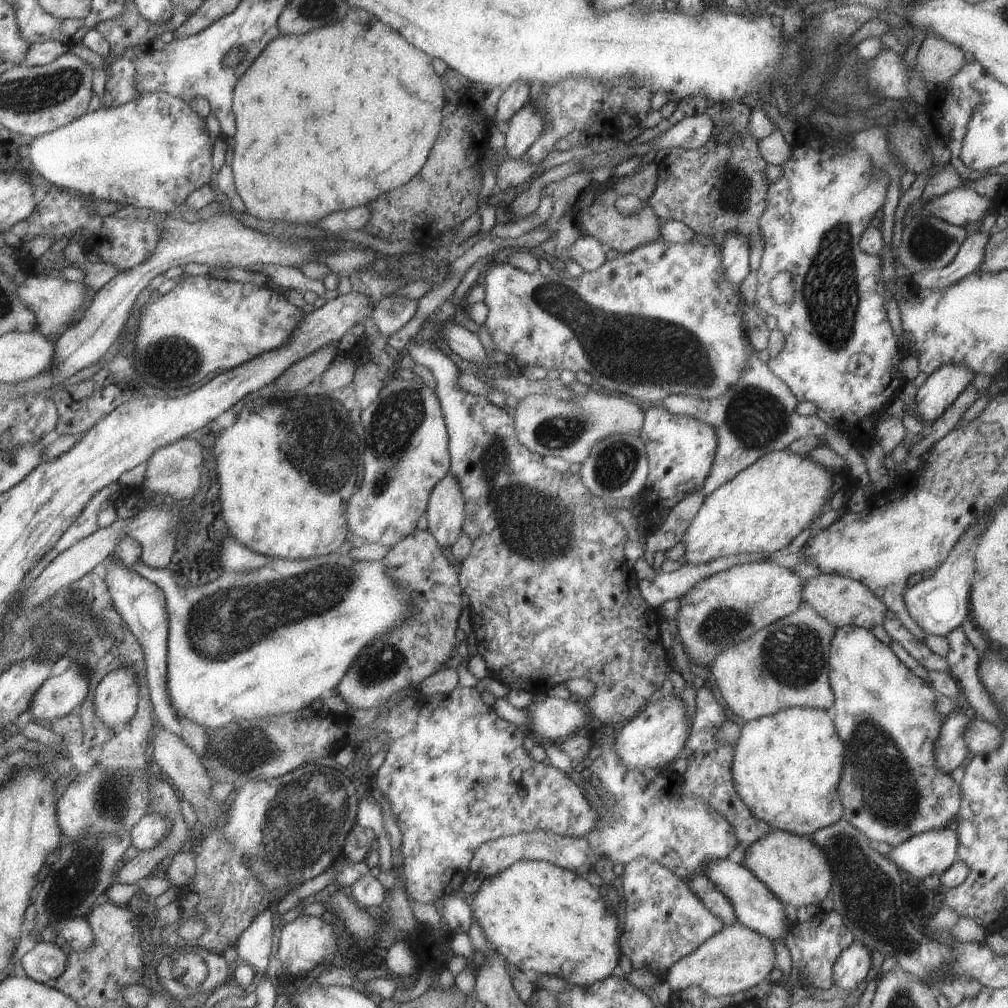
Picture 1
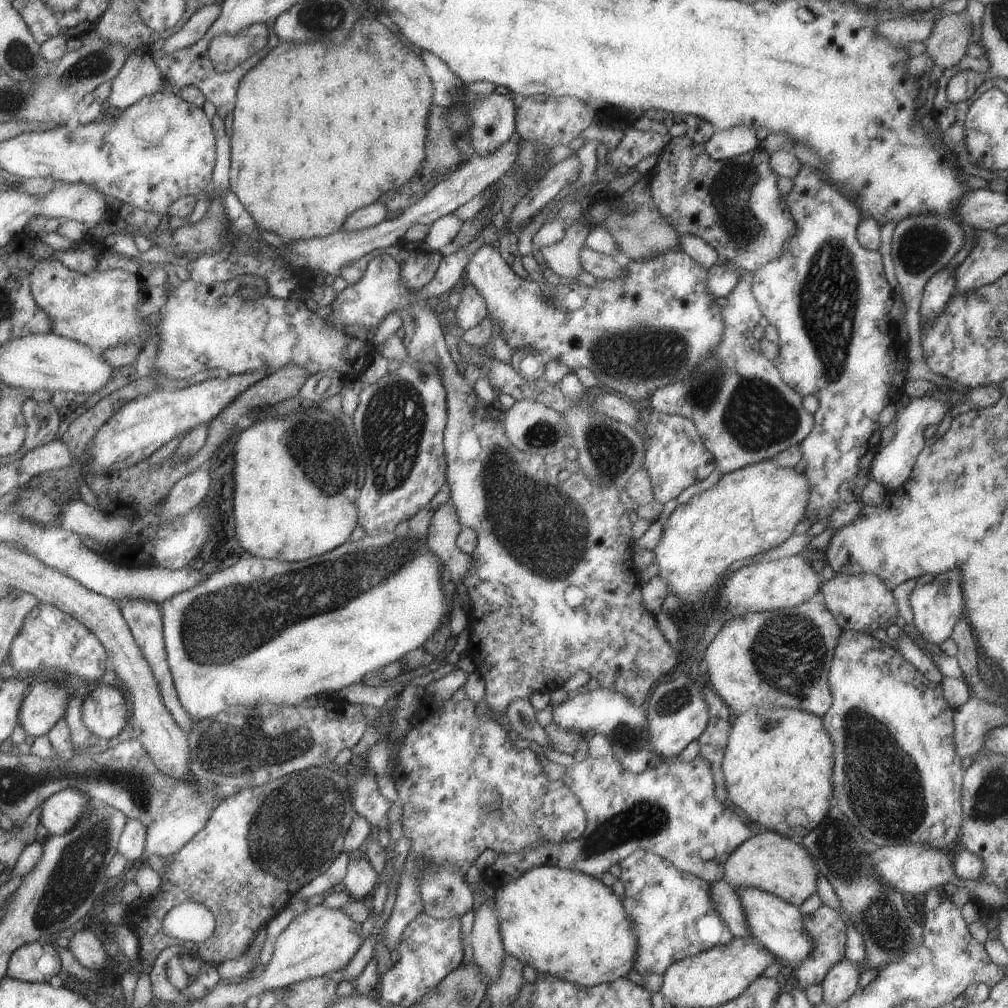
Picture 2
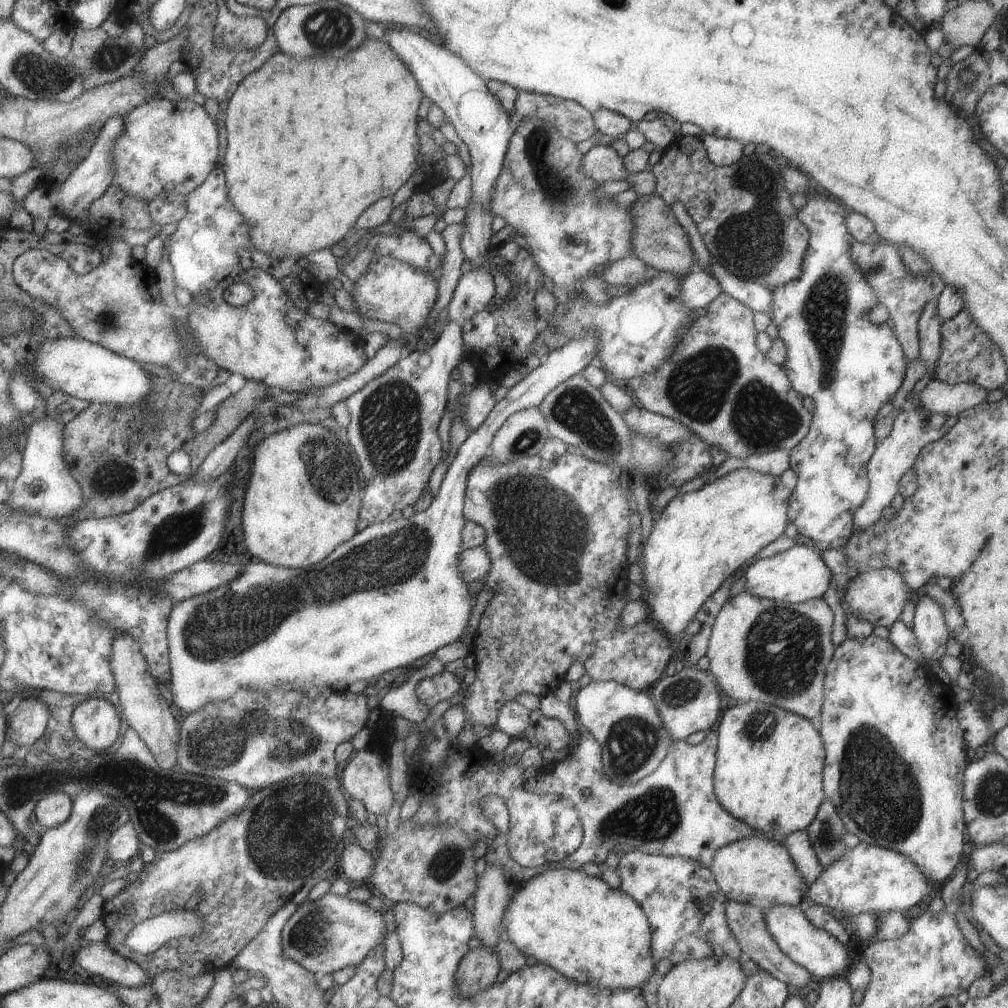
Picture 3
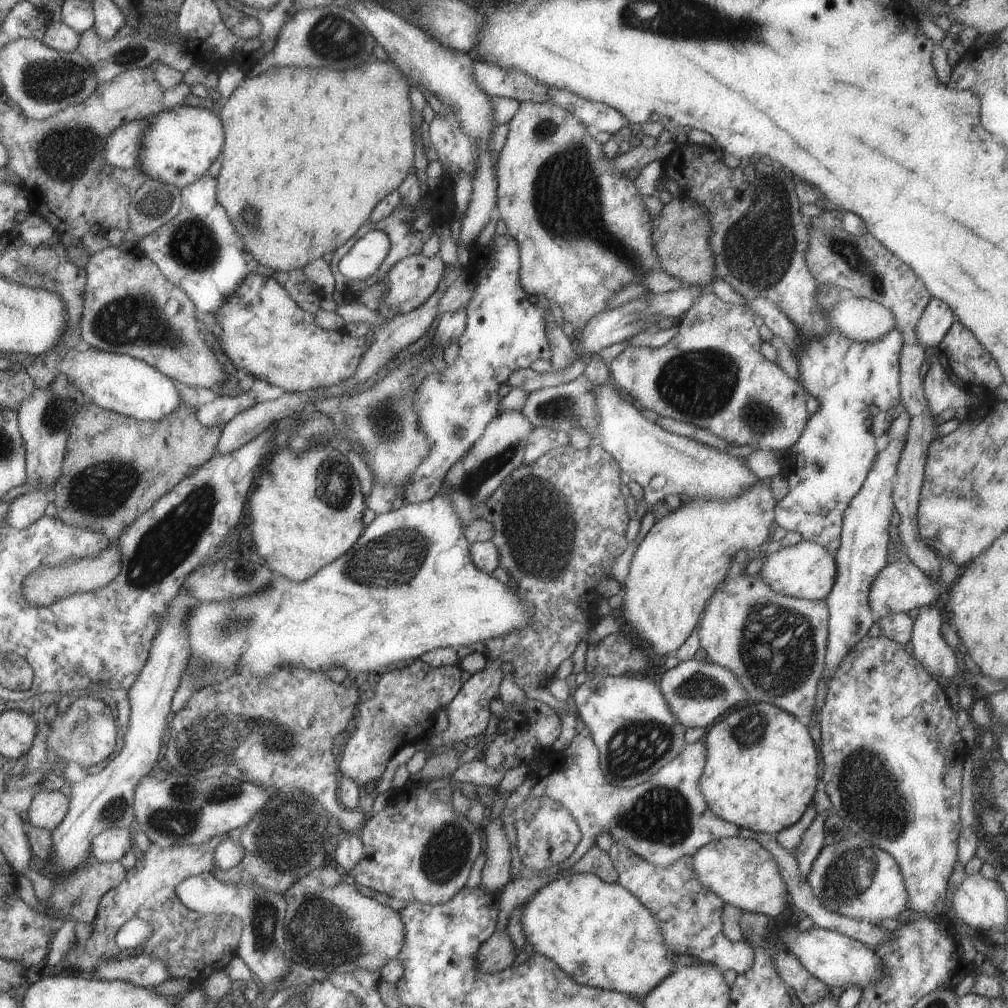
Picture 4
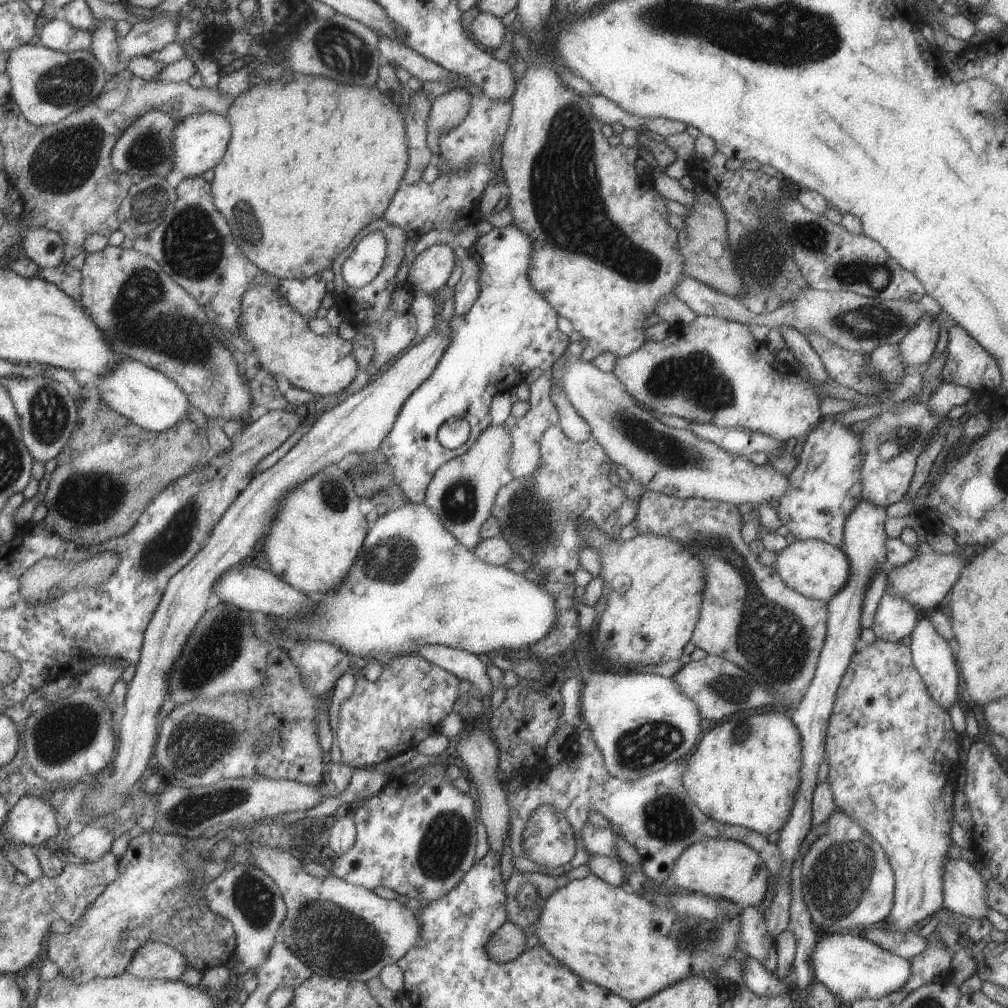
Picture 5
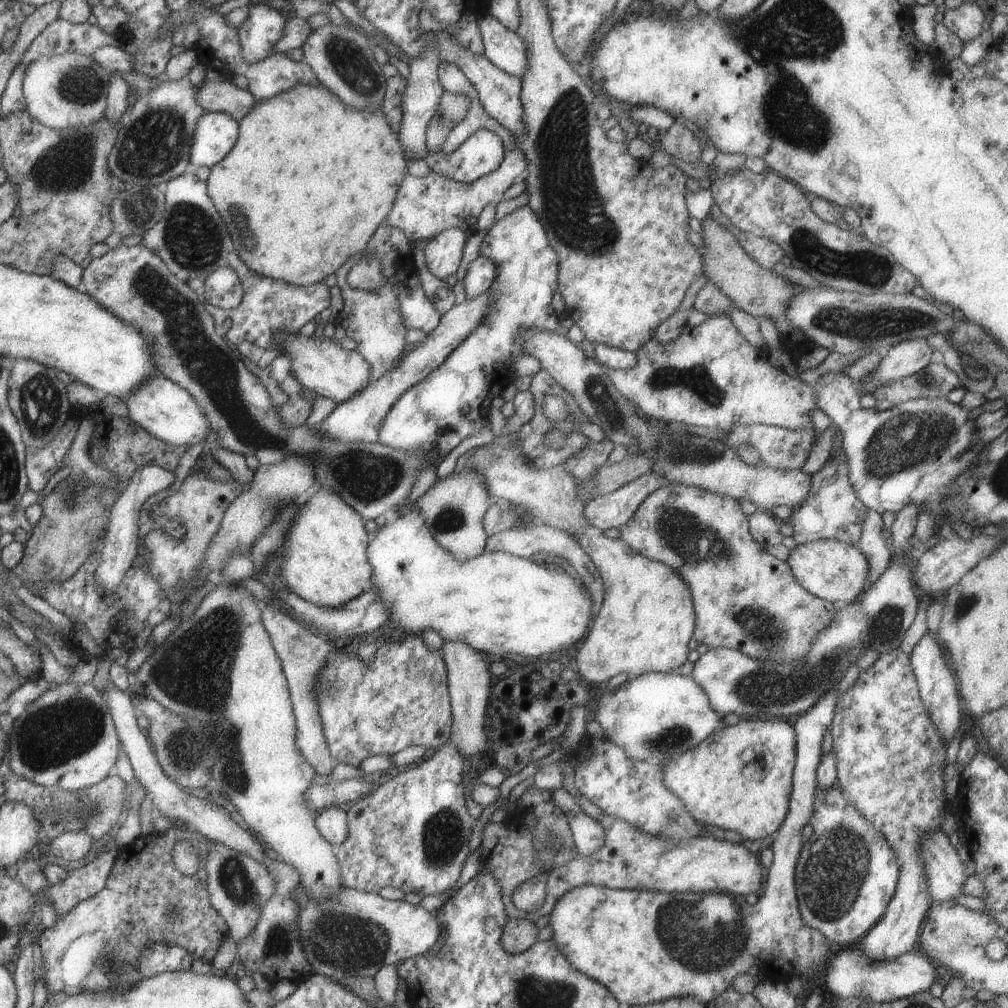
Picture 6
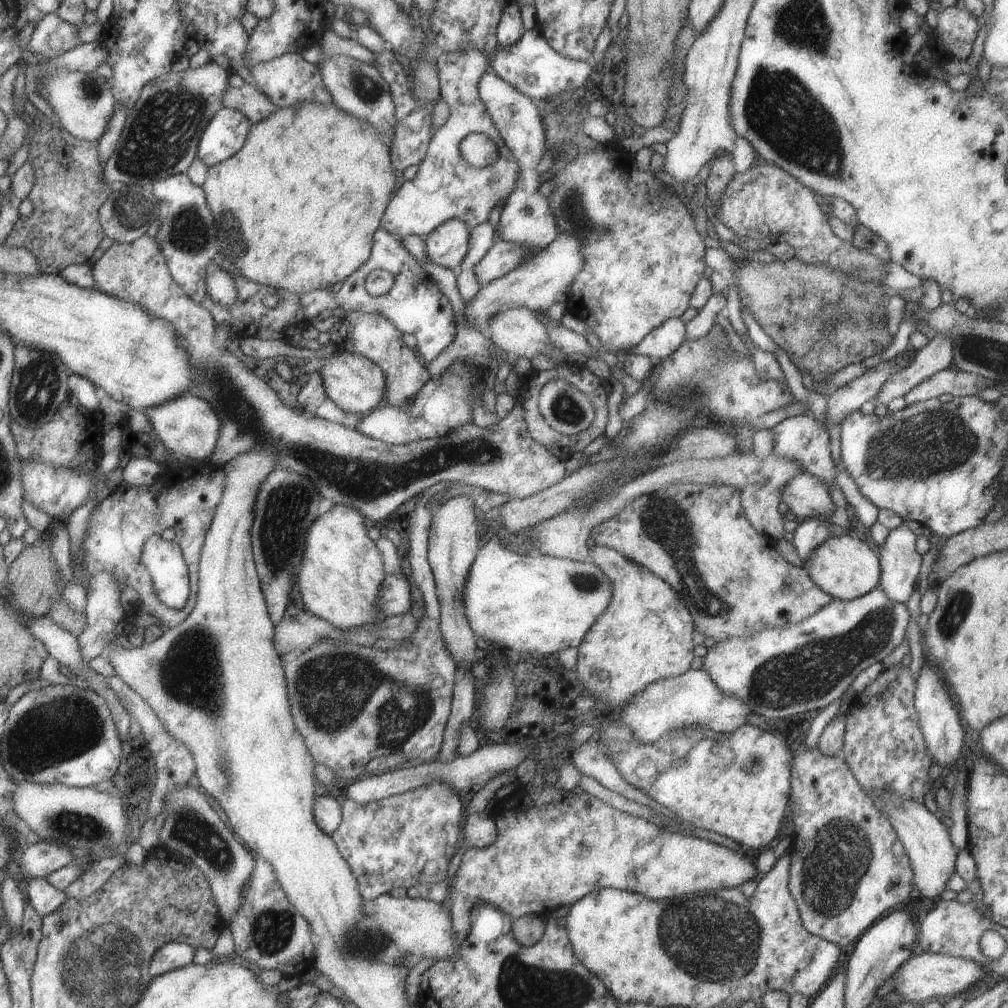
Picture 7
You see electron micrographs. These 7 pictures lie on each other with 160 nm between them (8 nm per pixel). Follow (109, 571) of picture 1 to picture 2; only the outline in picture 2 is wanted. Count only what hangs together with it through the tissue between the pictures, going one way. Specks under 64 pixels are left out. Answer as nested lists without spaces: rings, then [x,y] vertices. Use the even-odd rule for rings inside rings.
[[[125,598],[116,602],[116,606],[121,612],[121,616],[125,622],[127,622],[127,627],[131,632],[143,658],[147,660],[155,680],[157,680],[157,686],[159,686],[159,692],[161,692],[161,702],[165,704],[167,712],[171,714],[171,718],[175,720],[175,723],[187,734],[191,731],[196,720],[183,710],[181,704],[179,703],[178,697],[176,696],[175,688],[173,687],[172,677],[170,676],[168,665],[166,662],[166,654],[164,650],[164,642],[162,636],[162,617],[157,610],[157,606],[149,600],[139,600],[139,598]]]

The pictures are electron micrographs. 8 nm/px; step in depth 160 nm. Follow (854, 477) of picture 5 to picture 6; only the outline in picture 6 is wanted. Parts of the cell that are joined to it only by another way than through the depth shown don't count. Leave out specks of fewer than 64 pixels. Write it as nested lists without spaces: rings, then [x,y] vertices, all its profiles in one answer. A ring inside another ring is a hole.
[[[841,444],[836,448],[834,453],[829,454],[827,458],[822,461],[819,469],[814,473],[810,473],[808,478],[808,493],[804,500],[798,502],[791,508],[790,520],[786,520],[792,528],[792,537],[797,545],[814,541],[817,539],[836,539],[842,543],[858,546],[860,542],[860,534],[862,533],[862,522],[866,515],[866,506],[858,499],[857,494],[851,486],[848,477],[848,464],[846,456],[844,455]]]

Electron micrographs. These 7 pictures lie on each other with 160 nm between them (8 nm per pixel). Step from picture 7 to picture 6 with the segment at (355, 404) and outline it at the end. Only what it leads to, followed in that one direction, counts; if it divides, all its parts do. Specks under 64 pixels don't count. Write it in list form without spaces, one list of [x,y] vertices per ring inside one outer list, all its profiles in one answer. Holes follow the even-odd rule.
[[[284,329],[274,330],[276,348],[281,355],[290,358],[289,370],[300,382],[302,388],[313,390],[320,397],[333,399],[336,403],[345,402],[358,393],[368,382],[370,370],[368,362],[355,350],[350,351],[332,337],[311,335],[306,337],[299,332],[288,333]]]

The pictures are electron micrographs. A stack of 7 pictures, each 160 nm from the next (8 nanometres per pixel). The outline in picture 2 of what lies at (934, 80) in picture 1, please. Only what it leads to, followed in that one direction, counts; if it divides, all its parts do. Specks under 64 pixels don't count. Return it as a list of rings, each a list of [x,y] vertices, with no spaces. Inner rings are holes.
[[[961,12],[937,18],[931,34],[922,42],[933,65],[947,69],[963,58],[971,35],[972,22]]]

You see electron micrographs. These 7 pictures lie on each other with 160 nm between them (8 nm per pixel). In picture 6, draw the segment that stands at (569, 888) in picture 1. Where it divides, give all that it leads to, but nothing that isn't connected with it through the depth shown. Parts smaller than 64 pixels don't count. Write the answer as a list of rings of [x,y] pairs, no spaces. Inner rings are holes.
[[[831,687],[826,693],[822,694],[822,697],[818,698],[818,701],[808,711],[800,713],[793,724],[796,740],[796,759],[794,760],[794,767],[792,770],[792,789],[790,792],[787,814],[777,830],[777,837],[770,845],[772,848],[772,863],[768,868],[765,887],[760,897],[757,899],[757,902],[748,905],[744,901],[744,897],[726,892],[661,892],[644,891],[641,889],[610,889],[592,884],[582,884],[581,886],[568,890],[561,898],[557,899],[557,902],[555,902],[551,909],[548,922],[552,930],[551,940],[555,943],[559,952],[567,959],[567,962],[570,962],[571,966],[575,967],[575,970],[586,974],[589,978],[605,986],[617,999],[617,1002],[620,1003],[622,1007],[625,1007],[630,1005],[646,1005],[660,1000],[667,1000],[668,998],[685,996],[695,997],[696,1001],[703,1001],[706,1004],[707,1001],[712,1001],[718,994],[730,988],[733,978],[735,978],[737,974],[745,974],[749,966],[756,966],[757,969],[761,968],[763,972],[767,972],[771,981],[783,981],[785,983],[791,975],[797,975],[801,980],[803,980],[803,978],[805,978],[805,980],[807,980],[807,978],[811,980],[813,972],[817,970],[817,966],[821,966],[821,964],[823,966],[826,965],[825,960],[827,960],[827,952],[829,952],[829,941],[818,930],[807,927],[802,921],[798,909],[794,874],[797,858],[799,858],[799,853],[804,843],[803,837],[801,837],[801,829],[809,822],[809,817],[812,813],[814,790],[816,787],[816,768],[819,764],[820,756],[822,755],[821,740],[823,740],[823,735],[827,732],[827,727],[831,724],[836,699],[837,688]]]

